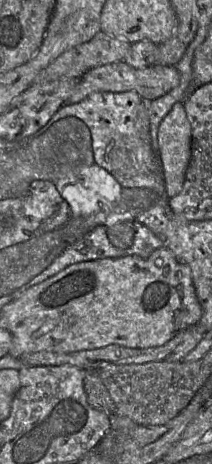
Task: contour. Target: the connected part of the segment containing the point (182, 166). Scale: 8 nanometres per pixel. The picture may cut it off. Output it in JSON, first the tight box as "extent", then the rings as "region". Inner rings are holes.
{"extent":[158,102,191,198],"region":[[[183,102],[174,104],[158,129],[158,158],[168,198],[180,193],[191,159],[191,125]]]}

